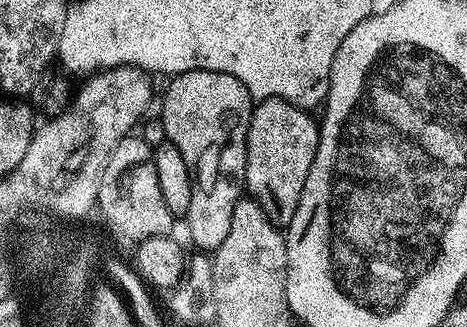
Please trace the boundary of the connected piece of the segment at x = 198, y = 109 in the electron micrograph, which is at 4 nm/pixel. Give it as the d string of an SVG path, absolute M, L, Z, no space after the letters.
M193 70L181 76L173 76L167 83L168 89L160 100L160 121L164 123L165 137L178 146L186 166L190 166L192 189L190 210L186 217L188 236L200 250L212 254L218 246L222 246L222 242L226 242L226 234L230 234L230 222L234 222L234 206L242 198L246 174L246 138L254 101L246 86L225 72Z

